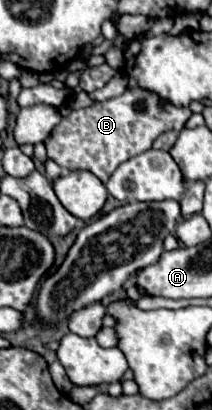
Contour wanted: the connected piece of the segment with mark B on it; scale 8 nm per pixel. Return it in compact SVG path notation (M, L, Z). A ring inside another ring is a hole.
M127 88L121 96L95 102L83 110L71 110L45 140L47 156L67 170L87 170L103 184L119 164L151 148L153 140L169 130L181 131L192 115L188 107L165 102L159 94L143 88Z

